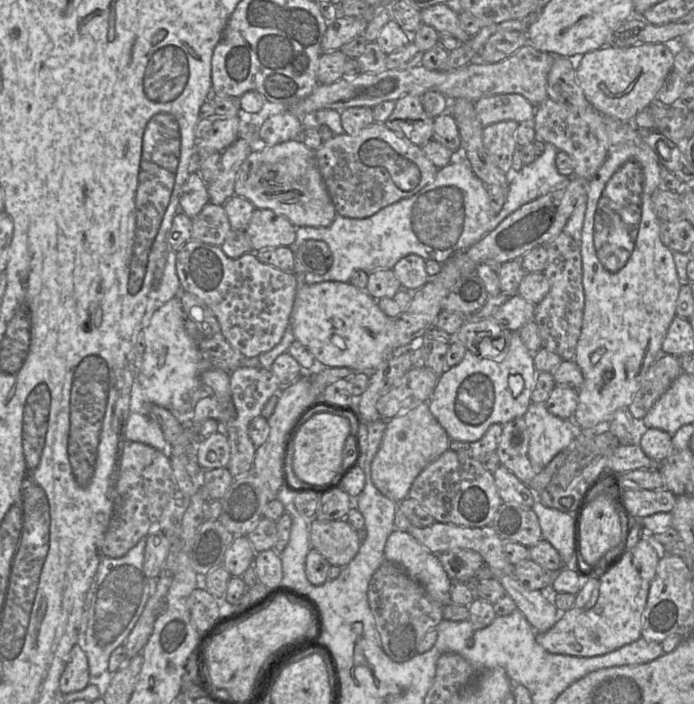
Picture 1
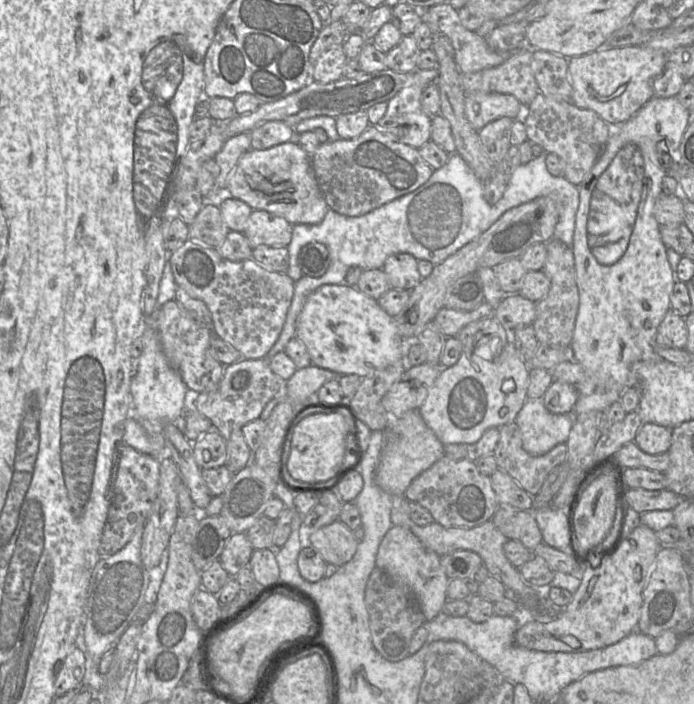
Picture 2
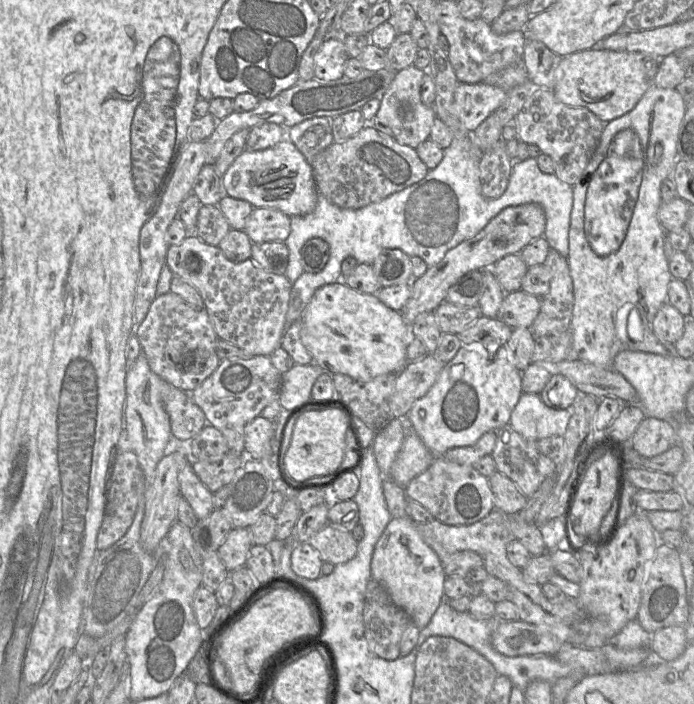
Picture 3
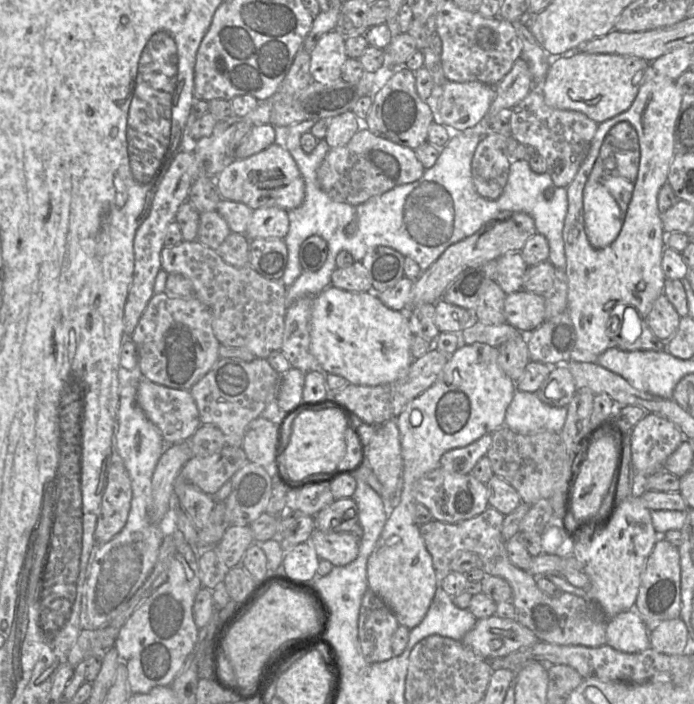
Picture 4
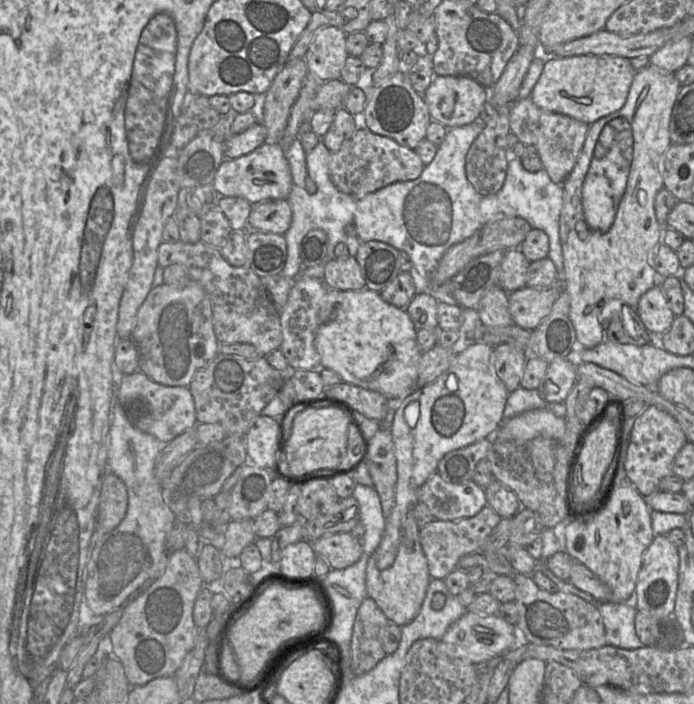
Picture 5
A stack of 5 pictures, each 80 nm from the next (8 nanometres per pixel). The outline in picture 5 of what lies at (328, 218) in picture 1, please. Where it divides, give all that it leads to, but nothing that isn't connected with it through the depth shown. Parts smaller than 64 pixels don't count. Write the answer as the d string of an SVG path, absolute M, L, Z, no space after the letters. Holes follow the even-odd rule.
M264 143L249 154L225 159L213 180L221 196L245 198L252 205L268 200L287 200L292 189L292 176L286 151L279 144Z

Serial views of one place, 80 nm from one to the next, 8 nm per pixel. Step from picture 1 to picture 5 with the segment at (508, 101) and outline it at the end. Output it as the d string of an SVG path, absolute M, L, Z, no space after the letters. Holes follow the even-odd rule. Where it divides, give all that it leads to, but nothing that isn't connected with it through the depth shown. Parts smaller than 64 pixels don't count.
M439 76L434 78L422 95L432 120L447 128L470 124L480 119L490 91L476 80L466 76Z

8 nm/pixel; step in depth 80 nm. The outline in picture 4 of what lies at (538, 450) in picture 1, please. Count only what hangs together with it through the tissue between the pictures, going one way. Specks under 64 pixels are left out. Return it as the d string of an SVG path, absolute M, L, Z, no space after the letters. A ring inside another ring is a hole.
M516 390L506 410L505 426L521 435L540 432L560 433L567 417L567 407L553 407L539 399L536 393Z

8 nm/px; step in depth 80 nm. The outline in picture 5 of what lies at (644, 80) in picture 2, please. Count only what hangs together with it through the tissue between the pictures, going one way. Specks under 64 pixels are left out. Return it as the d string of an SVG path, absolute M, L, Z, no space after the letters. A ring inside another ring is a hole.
M613 55L546 57L530 98L544 110L567 115L590 125L625 105L635 73L630 59Z

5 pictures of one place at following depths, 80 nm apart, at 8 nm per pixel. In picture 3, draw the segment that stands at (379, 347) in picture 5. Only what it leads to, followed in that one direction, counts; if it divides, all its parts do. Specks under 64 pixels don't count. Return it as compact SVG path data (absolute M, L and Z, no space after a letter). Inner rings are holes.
M342 280L316 291L301 317L301 341L313 357L313 363L329 374L345 374L355 381L370 381L386 374L398 373L407 364L407 346L411 337L410 324L402 316L382 303L377 294L356 291Z

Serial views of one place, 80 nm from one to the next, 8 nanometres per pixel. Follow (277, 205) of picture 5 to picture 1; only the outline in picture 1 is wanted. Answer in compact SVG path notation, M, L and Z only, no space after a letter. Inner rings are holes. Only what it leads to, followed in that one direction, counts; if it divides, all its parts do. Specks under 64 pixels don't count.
M256 208L245 232L252 252L258 252L267 248L291 246L296 239L296 229L285 216L270 209Z

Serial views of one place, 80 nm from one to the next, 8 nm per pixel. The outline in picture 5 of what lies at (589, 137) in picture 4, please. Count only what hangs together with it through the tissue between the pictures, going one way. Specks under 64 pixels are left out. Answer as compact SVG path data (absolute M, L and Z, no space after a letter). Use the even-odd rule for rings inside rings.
M530 97L516 100L511 105L509 127L519 141L537 148L543 168L558 185L562 185L573 170L589 130L589 124L567 115L544 110L535 105Z

